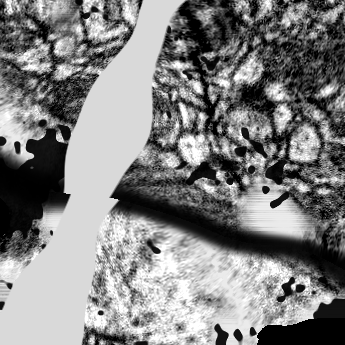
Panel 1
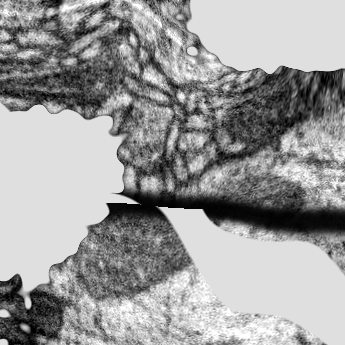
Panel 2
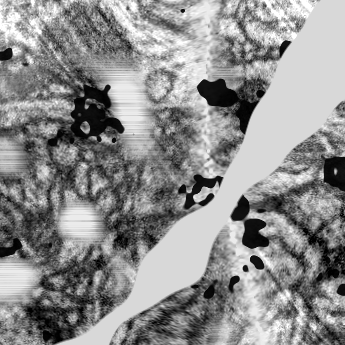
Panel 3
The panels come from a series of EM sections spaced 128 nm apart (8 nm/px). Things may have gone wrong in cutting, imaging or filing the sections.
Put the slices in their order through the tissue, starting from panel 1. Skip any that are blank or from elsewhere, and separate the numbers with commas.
1, 2, 3

